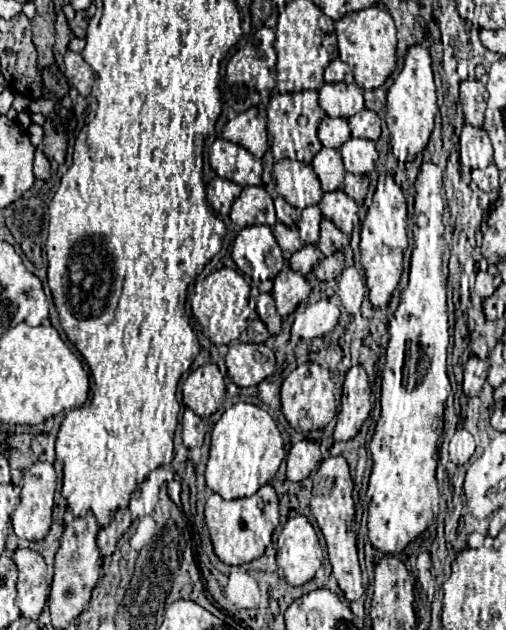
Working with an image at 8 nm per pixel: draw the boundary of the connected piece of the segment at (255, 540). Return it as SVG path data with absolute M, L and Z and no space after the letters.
M270 484L262 486L254 496L240 500L224 500L212 494L206 502L206 524L214 544L216 556L228 566L240 566L260 558L272 540L272 532L278 526L278 498Z

